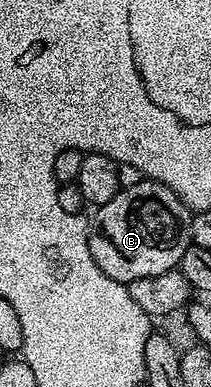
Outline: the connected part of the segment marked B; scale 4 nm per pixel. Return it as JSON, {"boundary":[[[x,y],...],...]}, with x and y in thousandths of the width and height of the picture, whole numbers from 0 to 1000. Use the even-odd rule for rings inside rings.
{"boundary":[[[682,465],[635,481],[597,481],[507,527],[455,535],[441,576],[412,584],[422,597],[422,664],[450,672],[526,724],[616,731],[682,716],[744,713],[754,705],[829,698],[853,690],[867,651],[905,633],[905,568],[915,553],[858,509],[810,486],[749,470]]]}

